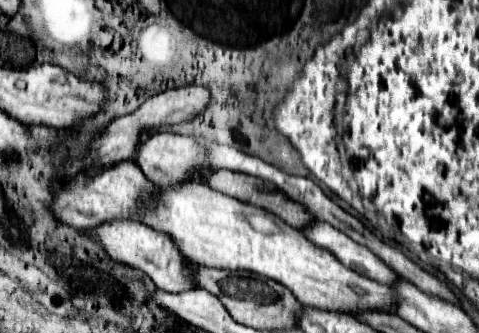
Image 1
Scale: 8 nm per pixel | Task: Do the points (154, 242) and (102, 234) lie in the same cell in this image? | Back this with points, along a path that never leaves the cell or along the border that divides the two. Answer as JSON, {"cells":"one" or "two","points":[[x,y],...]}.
{"cells":"one","points":[[128,241]]}

